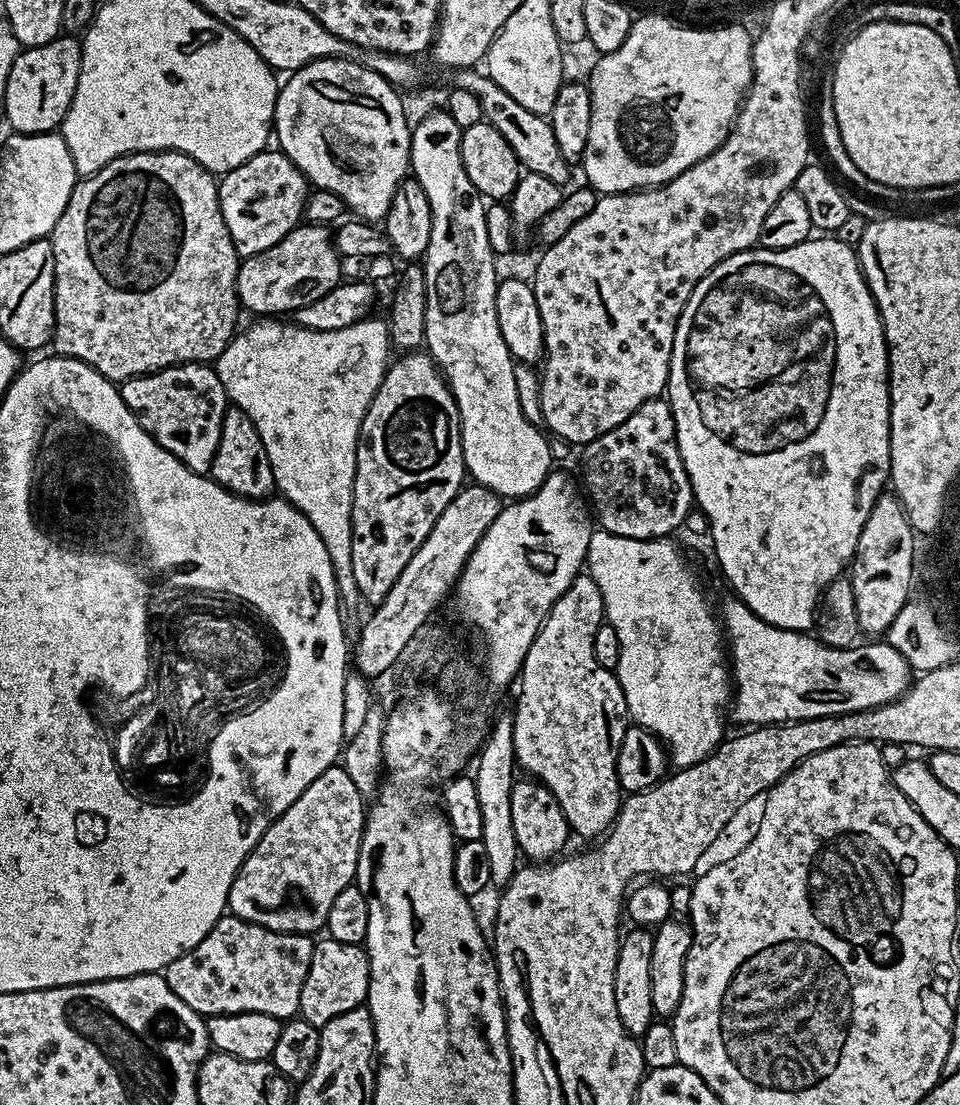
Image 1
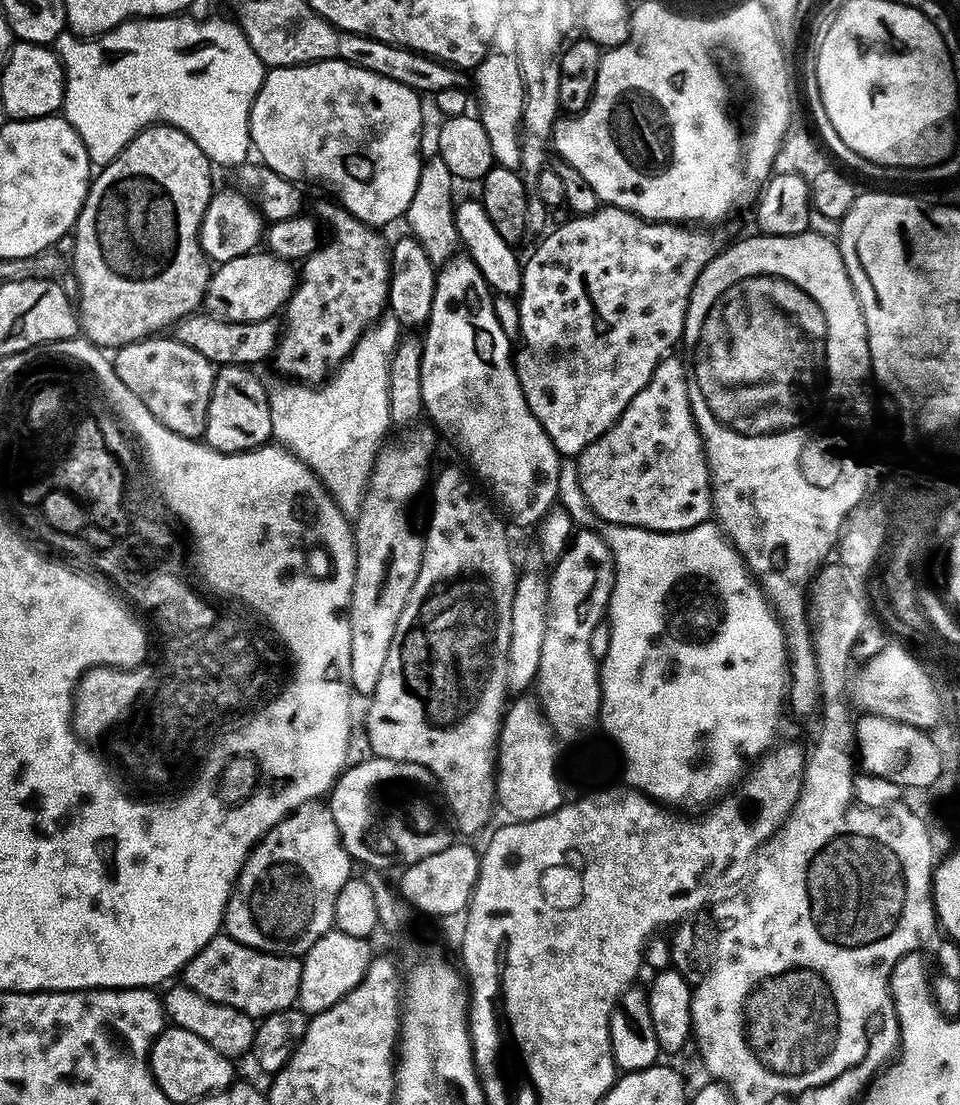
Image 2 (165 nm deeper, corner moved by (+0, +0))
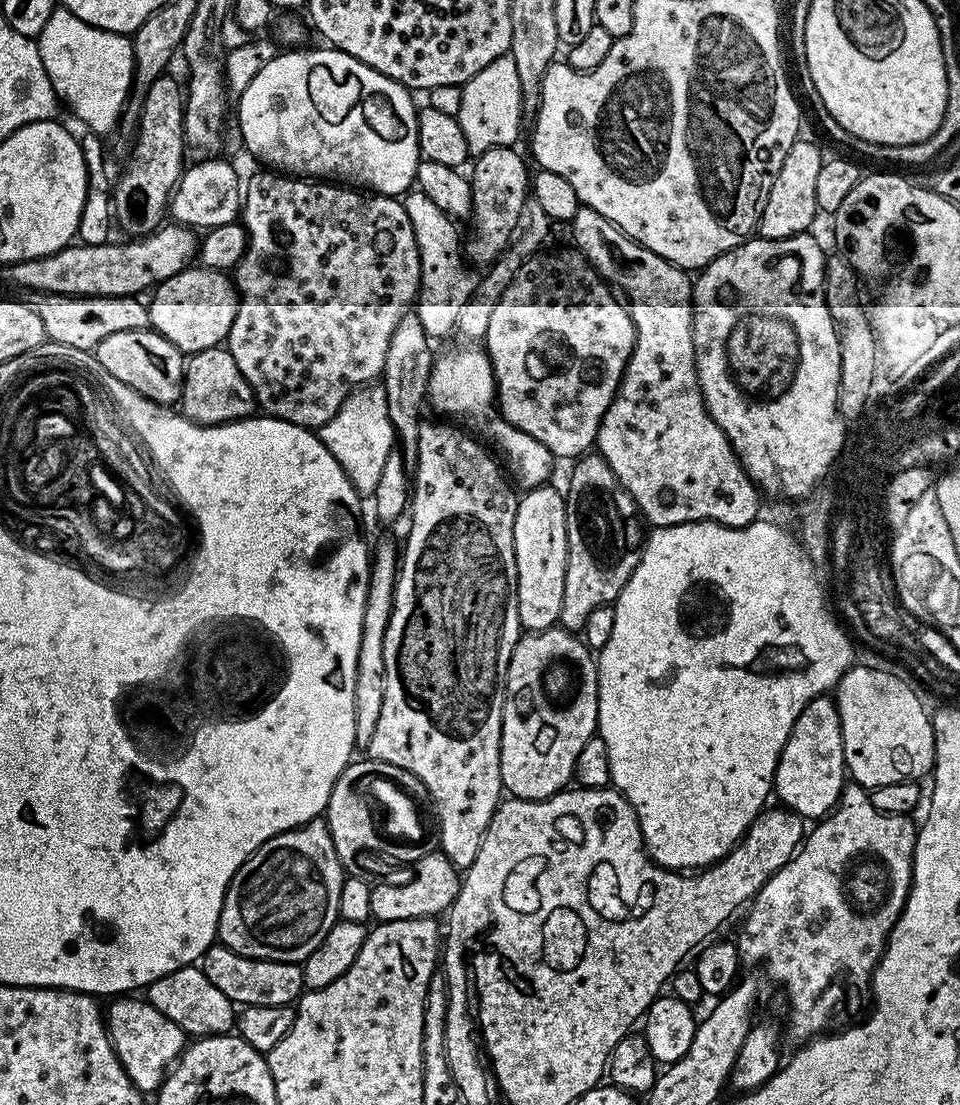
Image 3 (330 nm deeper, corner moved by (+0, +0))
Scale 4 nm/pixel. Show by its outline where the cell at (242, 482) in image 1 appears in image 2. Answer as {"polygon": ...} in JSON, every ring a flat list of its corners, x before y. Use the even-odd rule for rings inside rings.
{"polygon":[[230,364,217,371,214,390,210,394,210,406,206,410,206,430,202,437,203,443,209,444,214,450,219,452,253,452,255,448,263,448,273,439,268,388,252,372,255,371,251,367,239,364]]}

